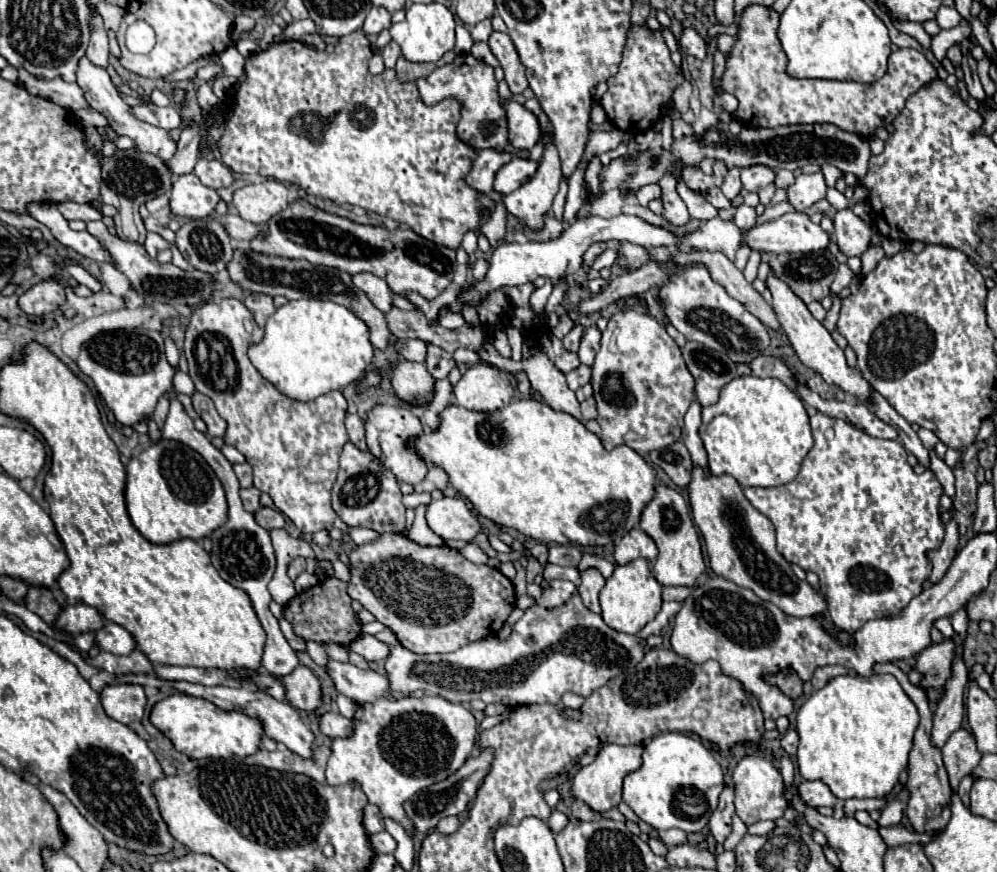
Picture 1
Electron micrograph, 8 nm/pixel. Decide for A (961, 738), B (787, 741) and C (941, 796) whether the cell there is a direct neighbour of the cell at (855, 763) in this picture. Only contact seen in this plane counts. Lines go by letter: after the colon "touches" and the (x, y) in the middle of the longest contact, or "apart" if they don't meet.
A: apart
B: touches (797, 743)
C: touches (914, 706)

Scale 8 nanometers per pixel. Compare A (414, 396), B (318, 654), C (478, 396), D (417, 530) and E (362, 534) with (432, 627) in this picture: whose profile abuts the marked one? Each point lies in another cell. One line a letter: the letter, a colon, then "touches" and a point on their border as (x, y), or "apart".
A: apart
B: apart
C: apart
D: touches (423, 545)
E: touches (369, 542)

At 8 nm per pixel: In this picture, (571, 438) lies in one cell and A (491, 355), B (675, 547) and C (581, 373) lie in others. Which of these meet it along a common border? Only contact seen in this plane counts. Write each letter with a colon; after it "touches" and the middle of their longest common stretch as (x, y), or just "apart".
A: touches (559, 410)
B: touches (646, 504)
C: apart

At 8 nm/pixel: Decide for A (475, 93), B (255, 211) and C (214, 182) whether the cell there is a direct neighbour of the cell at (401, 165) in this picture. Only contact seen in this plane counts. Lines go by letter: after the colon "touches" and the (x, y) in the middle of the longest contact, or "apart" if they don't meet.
A: touches (458, 119)
B: touches (275, 179)
C: touches (227, 166)

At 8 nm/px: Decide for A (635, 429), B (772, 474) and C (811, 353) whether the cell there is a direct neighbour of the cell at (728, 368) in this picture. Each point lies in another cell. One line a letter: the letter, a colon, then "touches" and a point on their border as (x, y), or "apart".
A: touches (689, 372)
B: touches (720, 393)
C: apart

